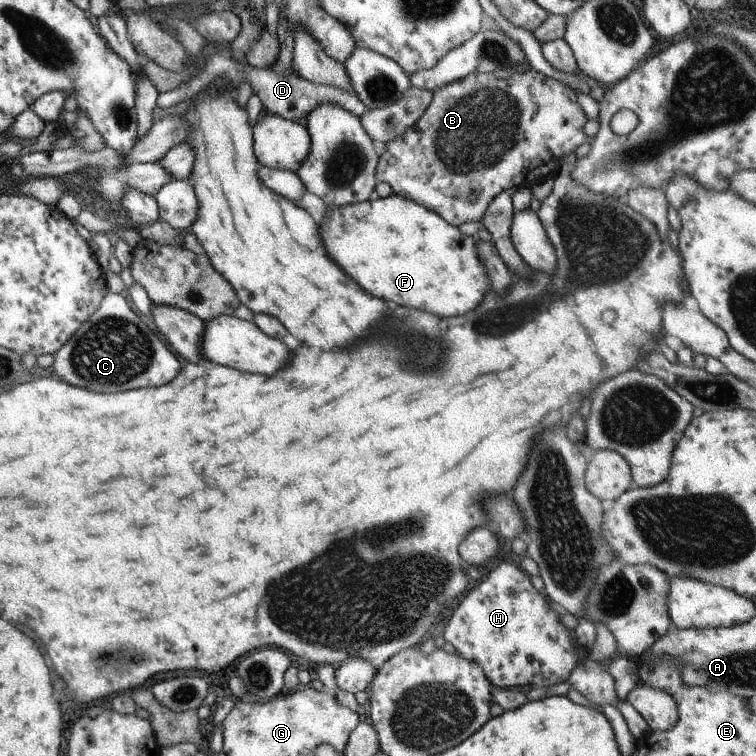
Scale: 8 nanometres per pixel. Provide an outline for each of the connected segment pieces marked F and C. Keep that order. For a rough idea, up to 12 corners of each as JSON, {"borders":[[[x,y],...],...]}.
{"borders":[[[391,194],[327,207],[325,254],[367,294],[469,312],[490,286],[442,216]],[[108,292],[50,370],[91,392],[167,384],[175,354]]]}

